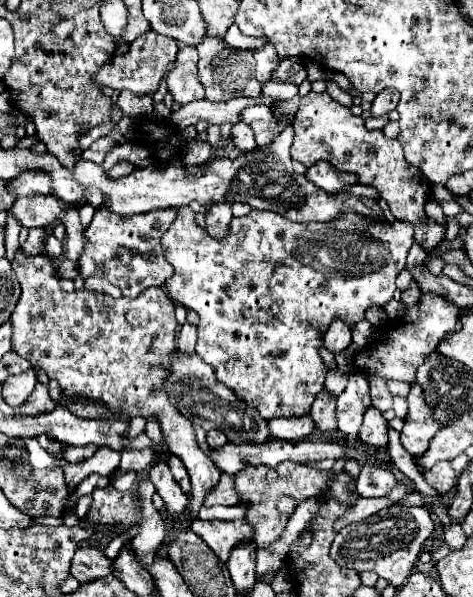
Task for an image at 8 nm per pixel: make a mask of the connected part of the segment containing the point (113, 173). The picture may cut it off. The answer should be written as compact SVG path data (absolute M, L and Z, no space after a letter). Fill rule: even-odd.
M119 161L119 163L115 163L115 165L107 171L107 175L109 175L111 179L121 179L121 177L129 175L129 171L135 171L135 165L131 165L129 161Z

